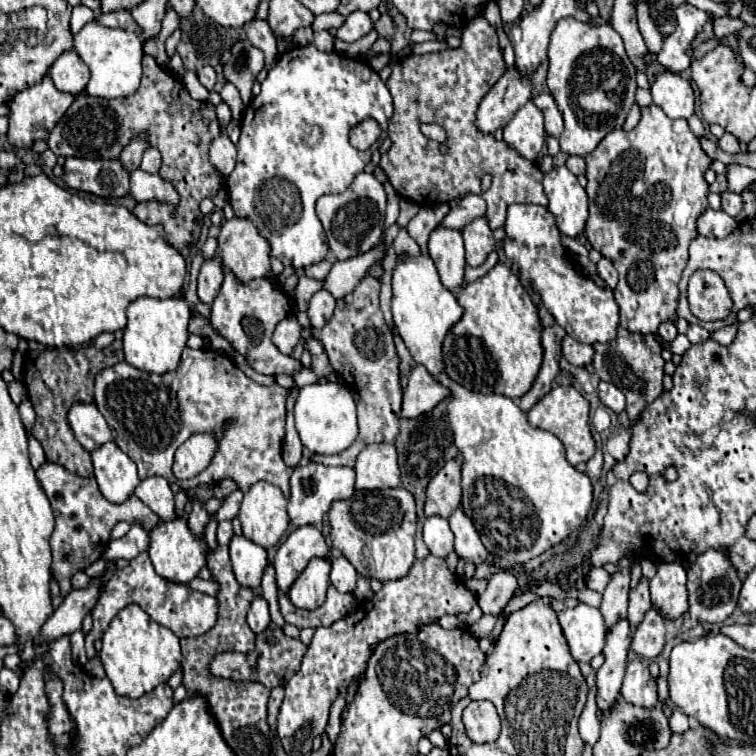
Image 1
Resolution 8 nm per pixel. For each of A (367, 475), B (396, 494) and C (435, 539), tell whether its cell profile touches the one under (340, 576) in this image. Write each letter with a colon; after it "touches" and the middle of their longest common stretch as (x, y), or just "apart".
A: apart
B: touches (351, 564)
C: apart

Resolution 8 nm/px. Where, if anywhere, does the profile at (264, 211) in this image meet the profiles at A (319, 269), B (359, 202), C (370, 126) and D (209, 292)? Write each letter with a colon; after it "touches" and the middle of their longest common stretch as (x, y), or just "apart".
A: touches (316, 262)
B: touches (331, 193)
C: touches (357, 125)
D: apart

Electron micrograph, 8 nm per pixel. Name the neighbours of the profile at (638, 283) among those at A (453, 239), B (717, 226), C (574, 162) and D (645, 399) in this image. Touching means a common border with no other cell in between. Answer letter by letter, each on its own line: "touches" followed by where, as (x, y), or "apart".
A: apart
B: touches (698, 218)
C: touches (585, 165)
D: touches (636, 332)

